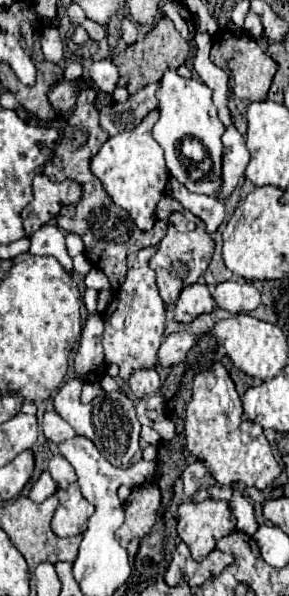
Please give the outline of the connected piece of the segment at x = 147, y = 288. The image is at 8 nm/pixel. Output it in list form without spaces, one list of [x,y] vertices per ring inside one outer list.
[[[147,247],[127,257],[127,279],[103,313],[105,363],[119,365],[121,379],[129,379],[131,371],[135,369],[151,369],[157,365],[157,349],[163,341],[165,331],[165,303],[157,293],[155,273],[149,267],[153,253],[155,249]]]

